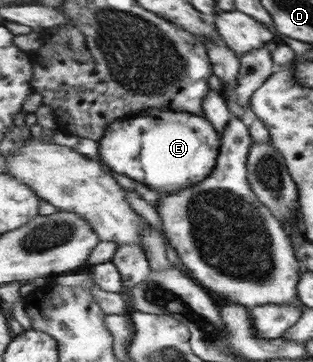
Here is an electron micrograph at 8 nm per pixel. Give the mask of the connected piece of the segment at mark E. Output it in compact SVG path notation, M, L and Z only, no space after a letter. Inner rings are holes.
M152 109L136 117L119 119L108 126L105 136L99 141L101 158L111 171L130 177L159 194L180 191L204 181L217 167L221 153L221 137L208 116L166 109Z

